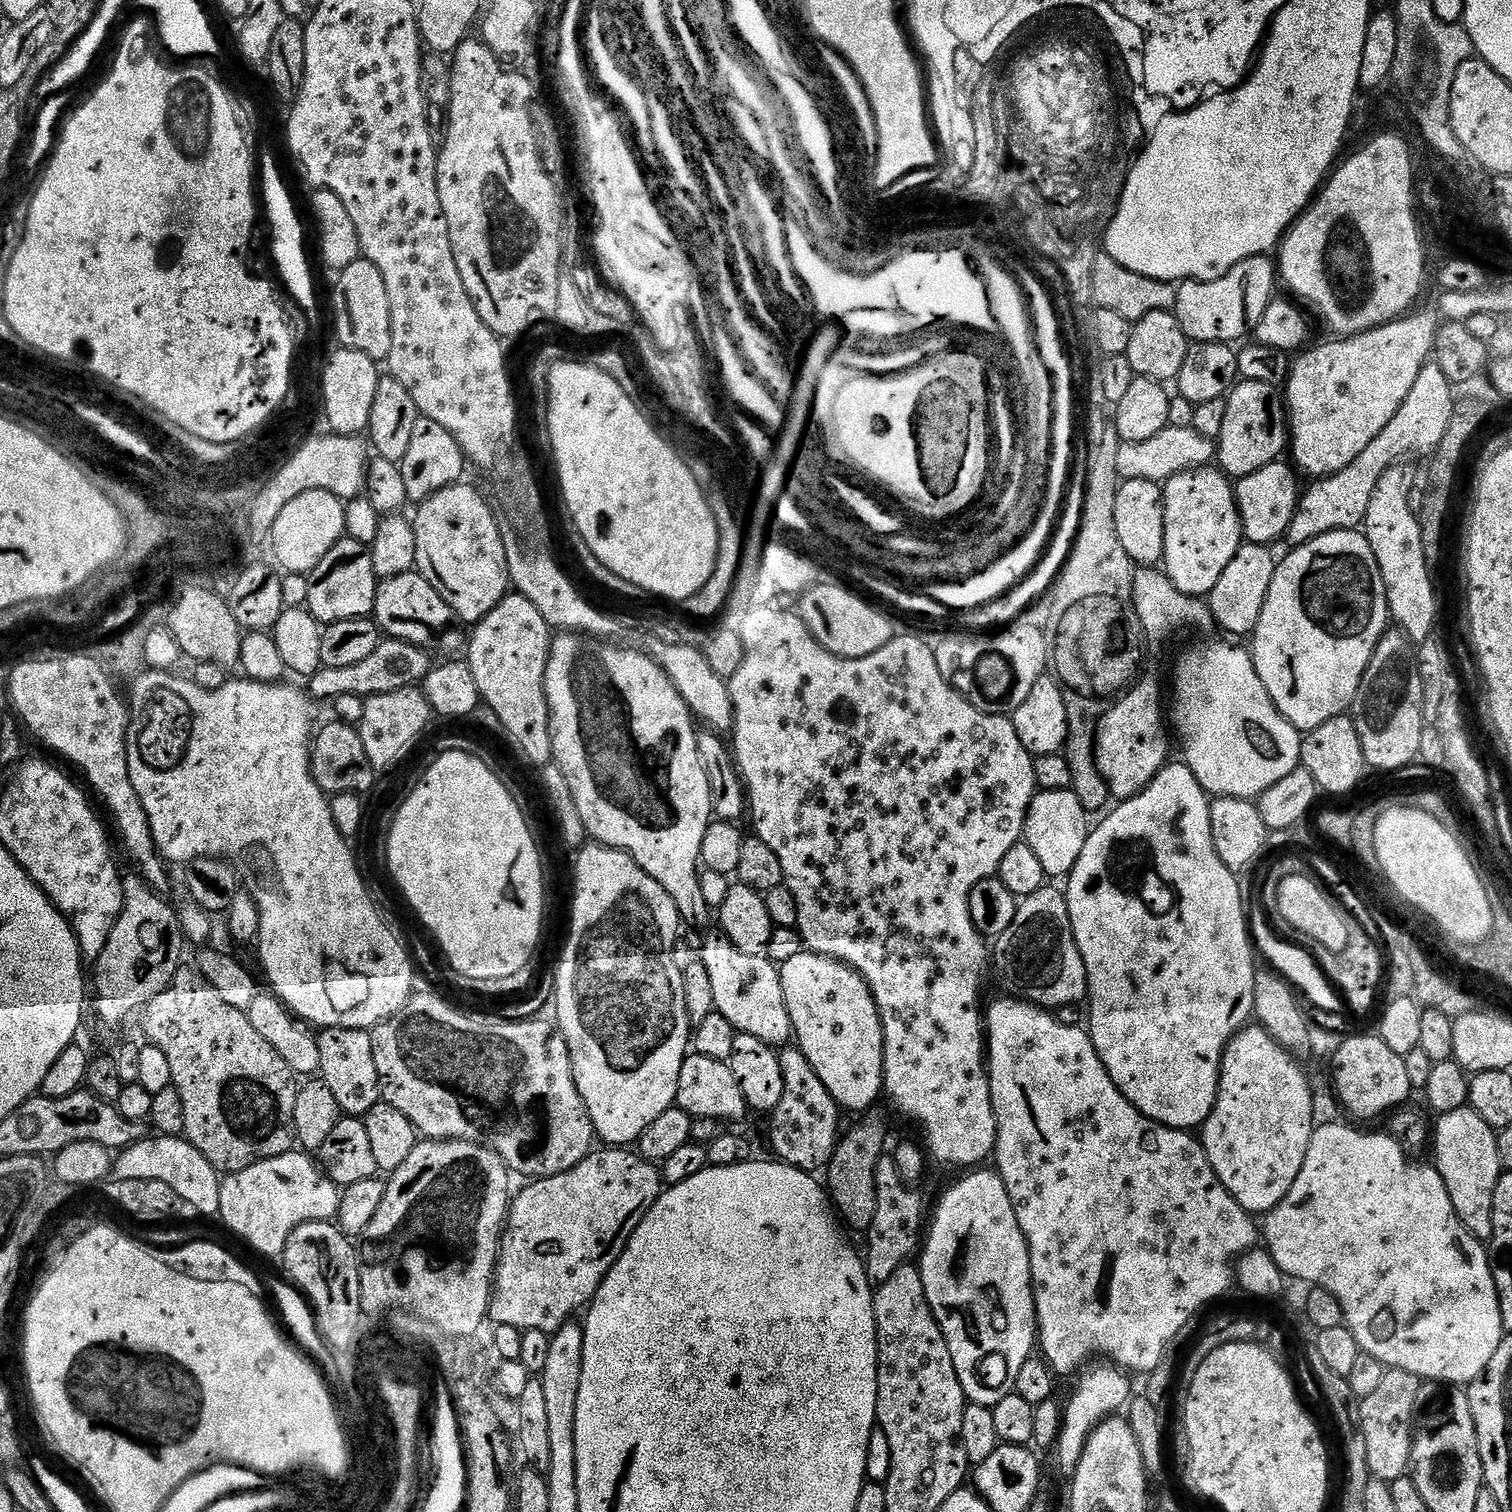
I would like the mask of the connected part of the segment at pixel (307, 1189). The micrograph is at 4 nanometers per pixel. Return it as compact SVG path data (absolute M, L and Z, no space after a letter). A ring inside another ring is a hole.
M300 1150L225 1175L220 1188L219 1219L224 1219L230 1231L237 1232L254 1251L264 1256L283 1257L286 1242L295 1228L315 1220L331 1221L340 1209L341 1189L328 1179L311 1155Z

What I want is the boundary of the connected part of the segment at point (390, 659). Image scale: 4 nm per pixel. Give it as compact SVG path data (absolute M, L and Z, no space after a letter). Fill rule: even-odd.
M391 638L381 641L374 652L358 662L356 666L326 668L323 667L309 677L307 691L315 700L335 701L342 694L354 694L355 696L380 696L383 693L393 693L394 690L409 688L422 682L428 676L432 667L431 655L424 649L416 648L410 643L402 643Z

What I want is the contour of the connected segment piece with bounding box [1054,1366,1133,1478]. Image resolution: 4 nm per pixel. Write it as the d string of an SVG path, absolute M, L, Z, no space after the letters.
M1115 1366L1104 1367L1108 1368L1089 1367L1079 1377L1079 1379L1081 1378L1080 1385L1077 1386L1072 1401L1066 1404L1064 1408L1064 1425L1060 1431L1060 1441L1056 1443L1054 1449L1054 1457L1056 1456L1057 1462L1060 1463L1060 1472L1065 1478L1076 1475L1076 1467L1084 1453L1088 1435L1096 1428L1099 1428L1103 1420L1115 1417L1119 1413L1116 1411L1120 1407L1121 1411L1129 1403L1130 1397L1133 1395L1132 1384L1127 1380L1129 1377L1121 1369Z

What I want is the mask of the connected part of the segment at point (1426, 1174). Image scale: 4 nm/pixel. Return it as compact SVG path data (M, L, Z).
M1324 1124L1321 1128L1319 1125L1313 1131L1312 1145L1310 1150L1306 1150L1306 1162L1302 1162L1302 1170L1294 1186L1290 1186L1290 1194L1286 1194L1286 1198L1278 1202L1275 1210L1263 1217L1263 1243L1285 1277L1292 1279L1293 1276L1296 1280L1305 1280L1308 1286L1321 1288L1334 1294L1334 1298L1338 1298L1338 1306L1342 1306L1344 1324L1354 1334L1361 1352L1370 1354L1378 1362L1382 1362L1385 1369L1406 1370L1424 1382L1437 1380L1440 1384L1448 1384L1447 1386L1471 1385L1472 1381L1484 1373L1486 1366L1490 1366L1490 1358L1494 1358L1498 1346L1506 1335L1502 1310L1498 1302L1498 1290L1494 1286L1488 1261L1488 1249L1479 1239L1473 1237L1458 1218L1450 1202L1446 1182L1442 1182L1438 1169L1434 1166L1428 1165L1427 1168L1424 1164L1416 1164L1420 1162L1410 1162L1410 1158L1395 1138L1383 1131L1380 1132L1359 1132L1348 1124Z

